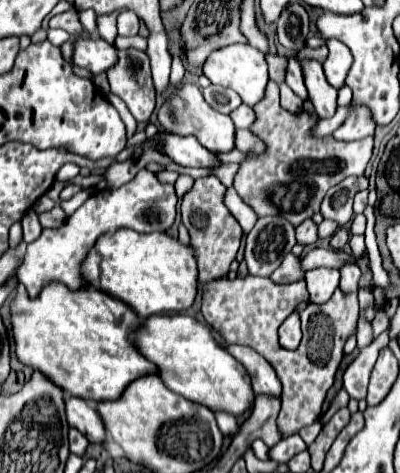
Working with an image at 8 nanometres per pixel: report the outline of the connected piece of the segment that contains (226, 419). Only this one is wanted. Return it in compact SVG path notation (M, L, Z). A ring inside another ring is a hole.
M215 412L215 420L217 420L219 430L221 430L225 436L235 436L235 434L239 432L239 426L237 426L237 420L233 418L233 414Z

